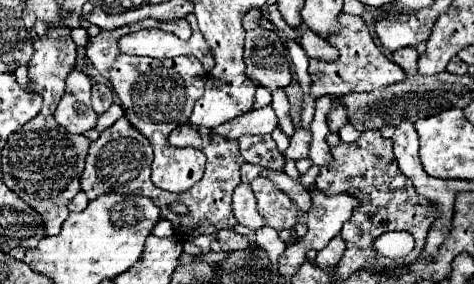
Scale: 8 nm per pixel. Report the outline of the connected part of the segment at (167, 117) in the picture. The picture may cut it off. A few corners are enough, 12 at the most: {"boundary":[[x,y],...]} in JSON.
{"boundary":[[147,18],[87,44],[129,122],[157,146],[189,122],[207,74],[195,56],[129,56],[141,28],[191,38],[187,20]]}

